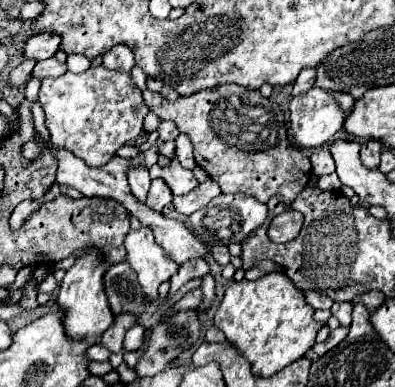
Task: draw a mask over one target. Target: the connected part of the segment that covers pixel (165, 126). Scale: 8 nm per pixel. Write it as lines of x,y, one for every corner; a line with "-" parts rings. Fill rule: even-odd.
160,121
158,133
160,133
160,139
162,141
172,141
172,139
176,139
178,129
176,129
176,125
172,121

